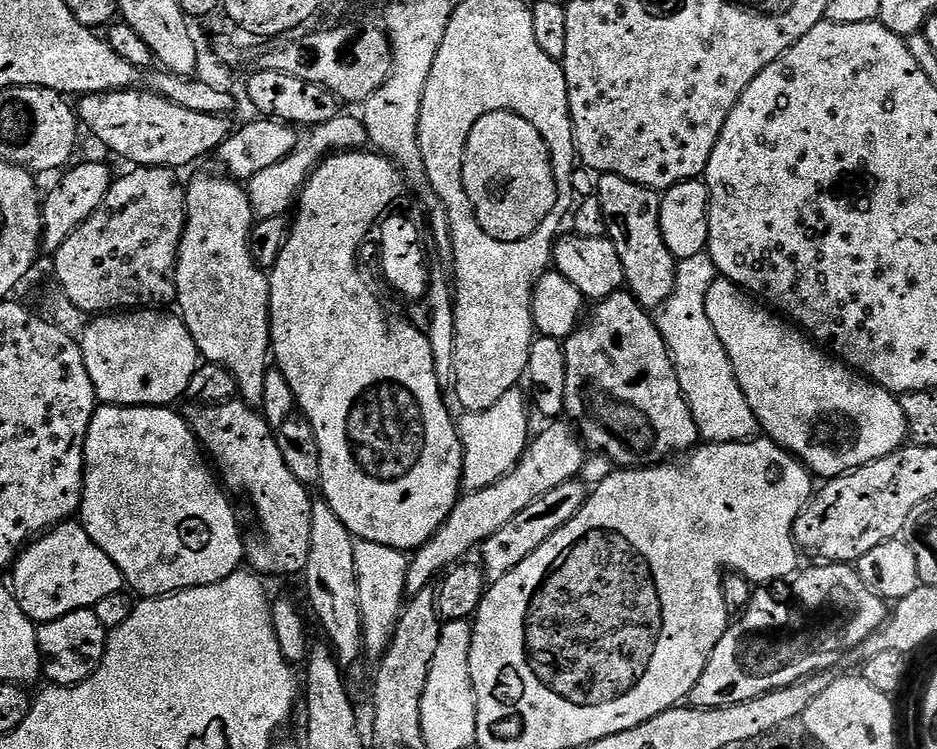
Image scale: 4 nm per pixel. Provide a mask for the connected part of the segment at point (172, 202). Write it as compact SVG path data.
M136 166L128 171L132 172L126 173L125 176L117 175L113 179L112 185L106 190L106 198L102 198L102 206L98 206L98 210L94 210L94 214L90 214L90 218L86 218L86 222L82 222L54 253L53 260L56 261L53 262L52 268L56 271L55 283L64 291L66 298L70 298L70 302L74 302L74 306L78 306L78 310L82 310L85 314L116 314L121 310L164 310L176 304L176 259L180 253L184 223L188 217L186 188L183 183L180 185L181 173L170 167L142 168Z

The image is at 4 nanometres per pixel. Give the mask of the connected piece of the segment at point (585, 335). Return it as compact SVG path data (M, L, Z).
M621 290L614 294L610 294L605 300L599 301L593 308L596 309L593 310L592 317L590 317L590 312L587 319L581 323L576 331L571 332L568 339L563 341L562 344L566 366L564 411L567 419L574 422L579 435L582 437L583 443L587 445L591 451L593 448L594 451L601 452L606 459L613 460L613 462L616 463L613 465L619 466L621 469L650 468L657 464L671 461L677 454L687 454L691 452L693 448L701 443L700 431L694 422L694 414L690 414L690 406L684 401L682 386L678 382L678 374L674 370L672 355L668 353L668 347L662 338L657 321L653 319L653 317L652 320L648 317L651 316L649 309L643 308L643 306L641 306L641 304L632 296L631 292L627 290Z

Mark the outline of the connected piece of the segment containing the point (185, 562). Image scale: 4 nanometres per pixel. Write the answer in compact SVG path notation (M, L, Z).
M100 406L92 415L86 434L84 497L78 513L79 523L83 524L86 534L90 534L90 538L111 558L114 566L118 566L118 570L124 576L125 585L133 593L141 592L139 595L144 598L168 596L172 592L181 592L187 588L222 582L222 578L230 578L230 574L241 571L246 560L244 554L246 540L245 537L240 537L240 524L236 521L236 512L232 509L231 502L228 501L229 493L223 487L210 488L206 492L206 504L204 504L204 480L200 477L200 460L192 456L192 444L194 445L192 425L185 417L183 420L175 412L176 410L172 406Z

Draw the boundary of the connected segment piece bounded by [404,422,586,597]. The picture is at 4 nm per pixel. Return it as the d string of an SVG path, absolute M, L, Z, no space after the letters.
M562 422L549 423L549 428L537 440L535 437L529 443L522 459L509 470L508 475L494 482L494 486L461 495L440 529L411 553L404 583L405 593L409 597L429 587L437 577L461 563L471 548L472 551L479 549L485 540L498 534L498 530L502 530L510 518L522 514L530 502L538 502L538 498L542 498L542 494L550 494L554 486L562 486L566 481L575 480L581 475L585 445L571 423L560 423Z

